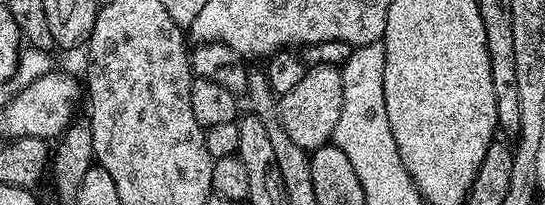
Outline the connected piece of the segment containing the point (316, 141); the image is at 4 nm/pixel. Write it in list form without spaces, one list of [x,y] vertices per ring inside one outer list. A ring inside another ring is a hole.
[[[317,65],[308,68],[301,83],[278,98],[279,118],[285,131],[289,131],[289,139],[293,139],[297,147],[308,151],[328,144],[334,138],[337,119],[341,115],[341,99],[345,99],[343,75],[336,66]]]

